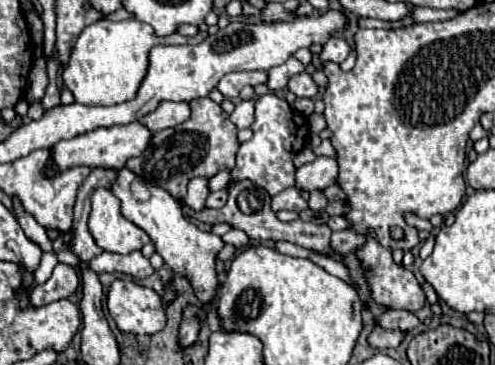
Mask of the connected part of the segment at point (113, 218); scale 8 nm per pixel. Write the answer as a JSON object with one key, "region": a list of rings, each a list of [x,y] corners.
{"region":[[[104,187],[96,189],[92,195],[88,227],[94,241],[104,251],[128,255],[148,243],[148,235],[122,215],[118,197]]]}

